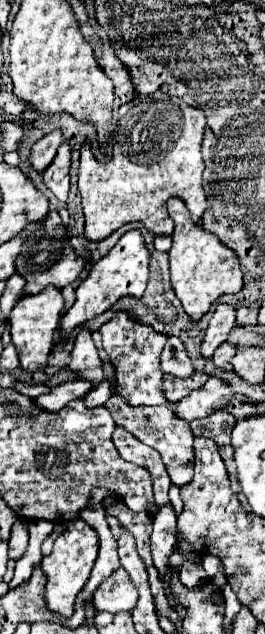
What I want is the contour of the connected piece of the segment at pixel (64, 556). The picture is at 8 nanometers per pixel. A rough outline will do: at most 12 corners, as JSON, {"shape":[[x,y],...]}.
{"shape":[[69,522],[41,560],[47,608],[71,616],[99,550],[97,532]]}

